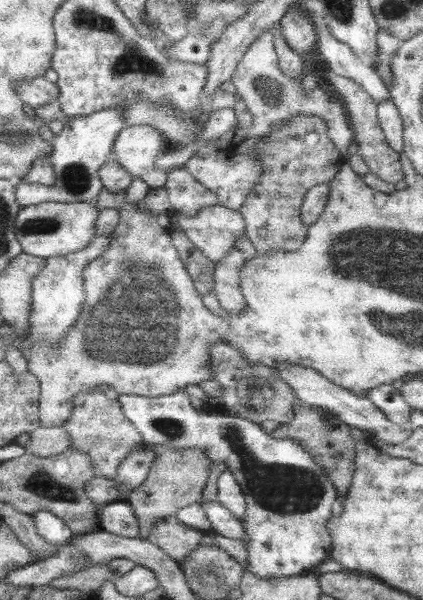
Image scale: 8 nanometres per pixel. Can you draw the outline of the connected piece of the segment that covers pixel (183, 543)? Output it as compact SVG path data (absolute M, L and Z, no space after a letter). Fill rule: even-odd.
M165 518L154 526L151 538L164 553L182 565L189 551L199 546L202 536L201 530L188 527L176 518Z

